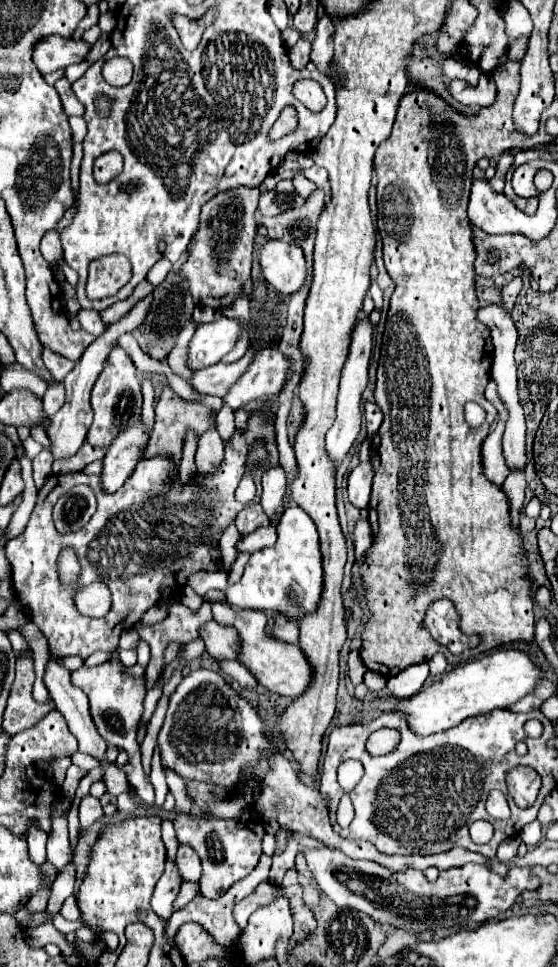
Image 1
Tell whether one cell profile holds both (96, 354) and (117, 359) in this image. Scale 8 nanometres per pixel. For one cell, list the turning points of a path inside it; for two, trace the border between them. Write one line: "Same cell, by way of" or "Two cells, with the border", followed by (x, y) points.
Two cells, with the border (87, 434), (93, 422), (91, 393), (94, 384), (104, 369), (106, 358), (108, 358), (112, 346), (118, 342)

